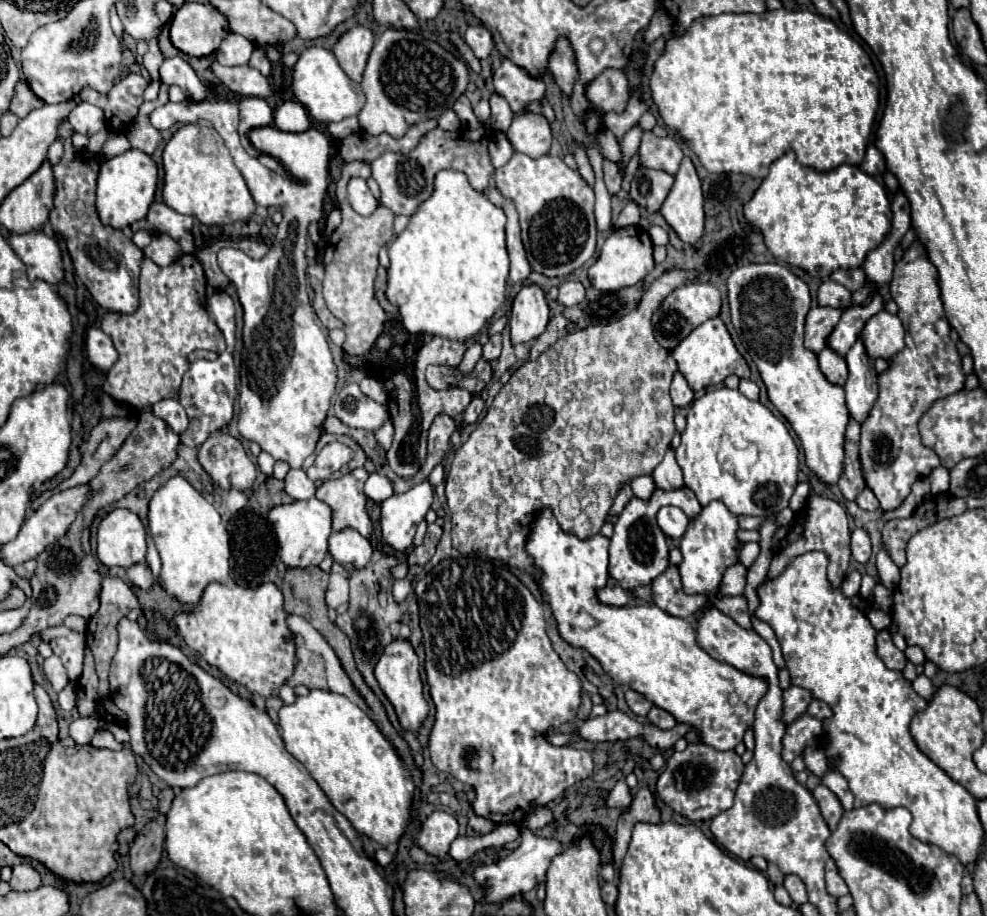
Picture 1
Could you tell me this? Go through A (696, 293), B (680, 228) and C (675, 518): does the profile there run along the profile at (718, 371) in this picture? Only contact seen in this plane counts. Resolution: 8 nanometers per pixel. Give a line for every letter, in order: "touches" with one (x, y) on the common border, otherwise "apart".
A: touches (693, 330)
B: apart
C: apart

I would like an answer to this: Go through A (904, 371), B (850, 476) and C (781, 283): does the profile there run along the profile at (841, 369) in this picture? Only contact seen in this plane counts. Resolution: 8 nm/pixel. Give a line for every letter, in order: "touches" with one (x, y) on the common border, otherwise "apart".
A: apart
B: apart
C: touches (824, 374)

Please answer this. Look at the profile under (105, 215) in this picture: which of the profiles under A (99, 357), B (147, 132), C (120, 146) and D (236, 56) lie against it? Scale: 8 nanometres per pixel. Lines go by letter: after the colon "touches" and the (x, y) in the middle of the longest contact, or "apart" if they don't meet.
A: apart
B: touches (141, 151)
C: touches (117, 154)
D: apart

